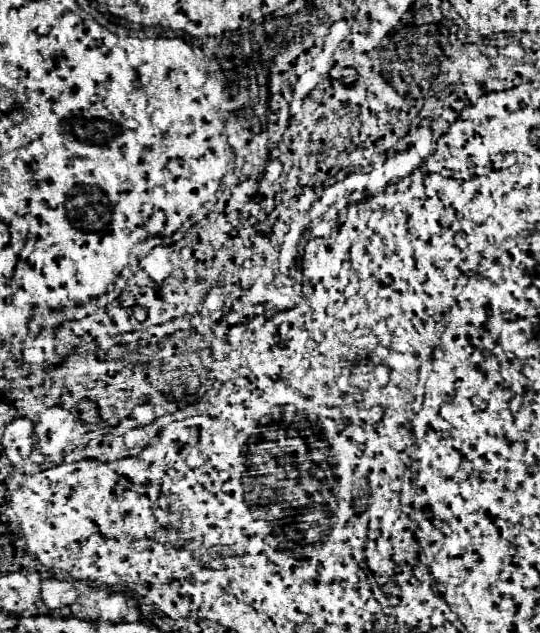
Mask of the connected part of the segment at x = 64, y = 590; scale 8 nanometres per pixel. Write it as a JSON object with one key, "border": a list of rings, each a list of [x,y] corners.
{"border":[[[47,577],[41,581],[41,603],[49,611],[61,611],[69,609],[77,601],[77,589],[73,581],[59,579],[59,577]]]}

